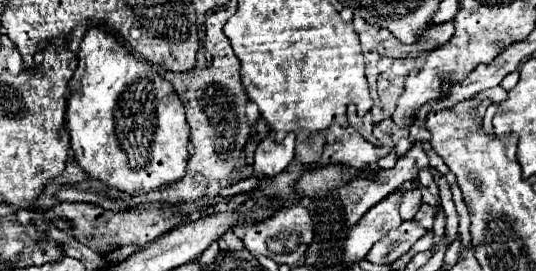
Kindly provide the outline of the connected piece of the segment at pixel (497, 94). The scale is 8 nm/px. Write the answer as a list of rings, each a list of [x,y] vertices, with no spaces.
[[[490,88],[490,90],[484,90],[484,92],[476,94],[474,98],[476,98],[476,102],[480,102],[484,98],[490,98],[492,102],[502,102],[502,100],[506,100],[506,90],[504,88]]]

